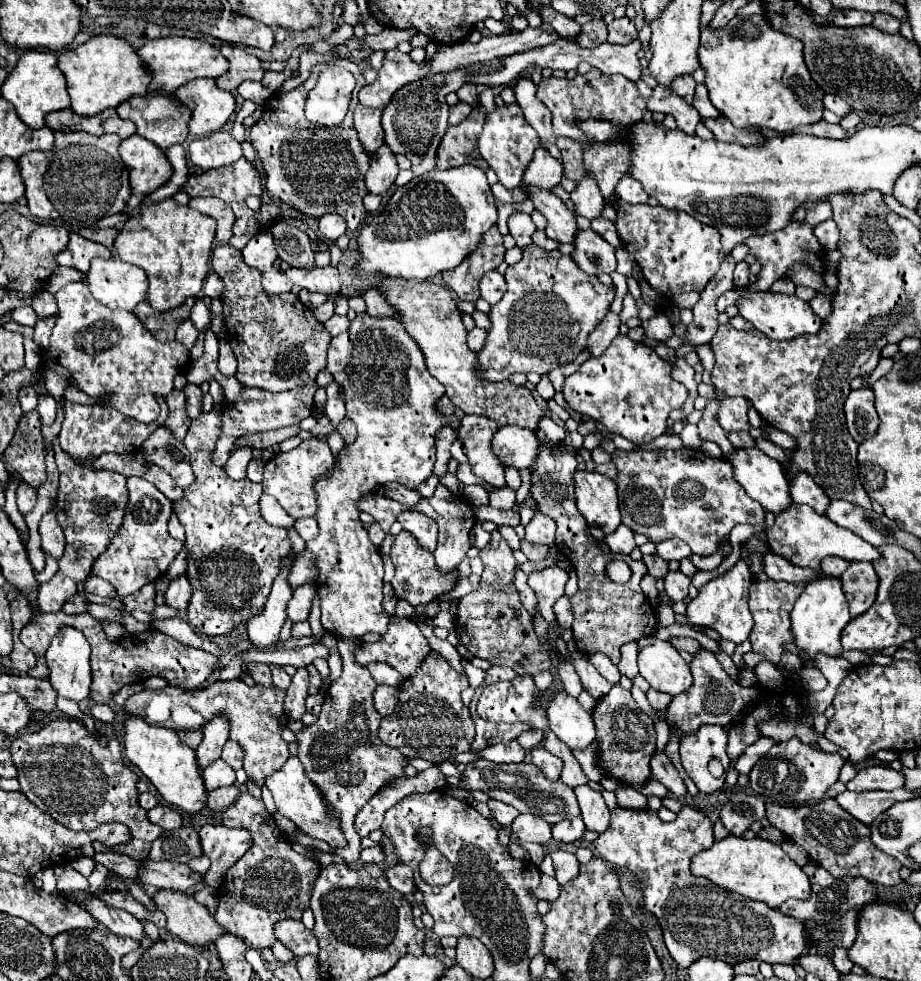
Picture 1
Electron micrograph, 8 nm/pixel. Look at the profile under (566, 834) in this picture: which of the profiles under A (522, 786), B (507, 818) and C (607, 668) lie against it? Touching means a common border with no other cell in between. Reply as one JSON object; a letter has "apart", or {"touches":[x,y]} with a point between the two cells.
{"A":{"touches":[564,819]},"B":"apart","C":"apart"}

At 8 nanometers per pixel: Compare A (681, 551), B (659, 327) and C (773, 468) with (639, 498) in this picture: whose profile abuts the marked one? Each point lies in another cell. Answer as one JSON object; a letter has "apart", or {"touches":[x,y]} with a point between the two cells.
{"A":{"touches":[677,539]},"B":"apart","C":{"touches":[742,485]}}

